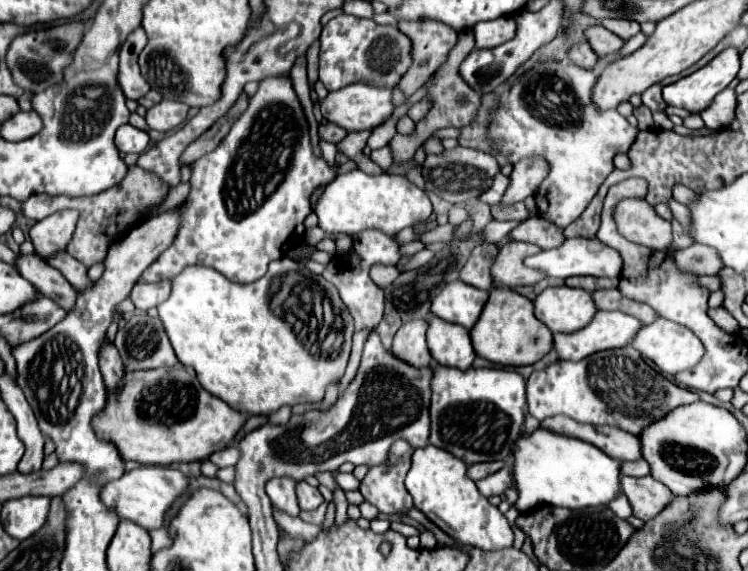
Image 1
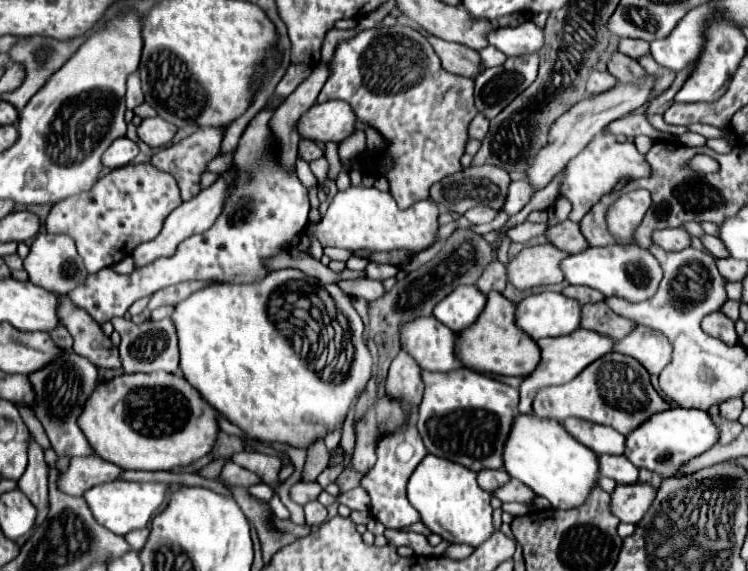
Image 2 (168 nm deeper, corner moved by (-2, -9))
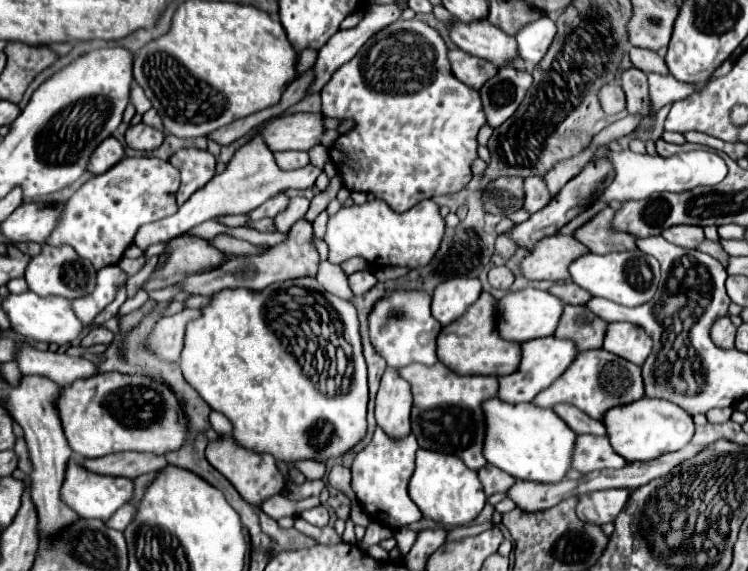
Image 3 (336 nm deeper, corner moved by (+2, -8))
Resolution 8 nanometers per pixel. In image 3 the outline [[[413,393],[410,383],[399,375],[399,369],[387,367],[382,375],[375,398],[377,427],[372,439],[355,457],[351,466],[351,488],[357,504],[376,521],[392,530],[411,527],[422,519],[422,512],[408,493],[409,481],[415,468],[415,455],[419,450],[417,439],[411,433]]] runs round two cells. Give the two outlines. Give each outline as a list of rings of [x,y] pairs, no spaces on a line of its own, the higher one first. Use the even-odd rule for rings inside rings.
[[[387,367],[382,375],[375,398],[375,421],[386,434],[401,438],[411,432],[411,410],[413,406],[413,393],[410,383],[399,375],[399,369]]]
[[[375,427],[372,439],[355,457],[351,466],[351,488],[357,504],[376,521],[392,530],[406,526],[411,527],[422,519],[422,512],[412,502],[408,493],[409,481],[415,468],[415,455],[419,450],[415,435],[395,438],[382,429]]]

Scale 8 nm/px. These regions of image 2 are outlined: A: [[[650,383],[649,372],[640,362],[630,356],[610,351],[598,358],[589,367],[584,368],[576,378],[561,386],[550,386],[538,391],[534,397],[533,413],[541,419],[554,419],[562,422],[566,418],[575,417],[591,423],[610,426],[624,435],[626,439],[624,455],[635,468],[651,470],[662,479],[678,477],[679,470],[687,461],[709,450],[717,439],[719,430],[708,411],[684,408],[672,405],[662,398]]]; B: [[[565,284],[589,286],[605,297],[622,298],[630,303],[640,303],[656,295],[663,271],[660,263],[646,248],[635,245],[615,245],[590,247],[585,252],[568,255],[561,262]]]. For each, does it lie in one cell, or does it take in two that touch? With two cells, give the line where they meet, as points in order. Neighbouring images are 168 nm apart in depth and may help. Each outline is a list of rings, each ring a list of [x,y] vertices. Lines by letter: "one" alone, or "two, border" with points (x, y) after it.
A: two, border (673, 406), (650, 415), (624, 436)
B: one

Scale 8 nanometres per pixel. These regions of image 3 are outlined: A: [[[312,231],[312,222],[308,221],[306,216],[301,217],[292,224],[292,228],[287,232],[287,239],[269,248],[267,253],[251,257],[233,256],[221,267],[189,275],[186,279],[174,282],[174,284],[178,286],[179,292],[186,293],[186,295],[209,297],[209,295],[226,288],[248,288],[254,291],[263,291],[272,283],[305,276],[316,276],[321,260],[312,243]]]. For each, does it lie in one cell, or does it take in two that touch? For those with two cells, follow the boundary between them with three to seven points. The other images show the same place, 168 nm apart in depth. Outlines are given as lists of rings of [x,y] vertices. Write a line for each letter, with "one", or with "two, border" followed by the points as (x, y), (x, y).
A: one

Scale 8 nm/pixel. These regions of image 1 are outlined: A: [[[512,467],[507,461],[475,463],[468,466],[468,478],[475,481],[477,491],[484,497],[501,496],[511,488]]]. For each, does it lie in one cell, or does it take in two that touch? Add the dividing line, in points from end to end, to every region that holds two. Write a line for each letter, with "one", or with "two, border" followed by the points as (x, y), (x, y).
A: two, border (507, 464), (491, 473), (475, 482)

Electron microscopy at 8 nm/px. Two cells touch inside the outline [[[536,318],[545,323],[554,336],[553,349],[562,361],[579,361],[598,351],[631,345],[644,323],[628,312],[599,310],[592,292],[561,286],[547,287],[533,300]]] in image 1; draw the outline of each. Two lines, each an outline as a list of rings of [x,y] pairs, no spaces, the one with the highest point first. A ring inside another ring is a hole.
[[[561,286],[547,287],[533,300],[536,318],[553,334],[572,334],[584,330],[599,308],[592,292]]]
[[[599,310],[594,319],[588,324],[584,330],[575,331],[572,334],[553,334],[554,347],[557,357],[562,361],[579,361],[598,351],[607,349],[619,349],[631,345],[635,340],[640,329],[645,327],[644,323],[635,316],[629,315],[628,312]]]

